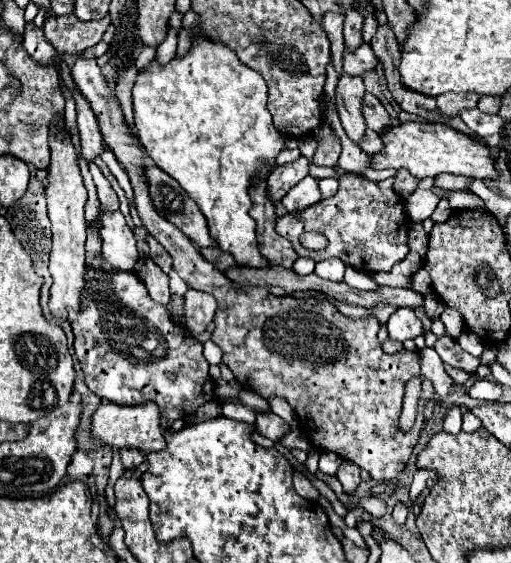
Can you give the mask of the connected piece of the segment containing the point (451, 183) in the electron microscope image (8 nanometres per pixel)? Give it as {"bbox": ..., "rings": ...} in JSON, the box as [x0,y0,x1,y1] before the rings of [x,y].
{"bbox":[435,175,471,191],"rings":[[[455,175],[435,177],[435,185],[441,189],[449,189],[449,191],[471,191],[469,183],[471,183],[471,179],[467,179],[467,177],[455,177]]]}

